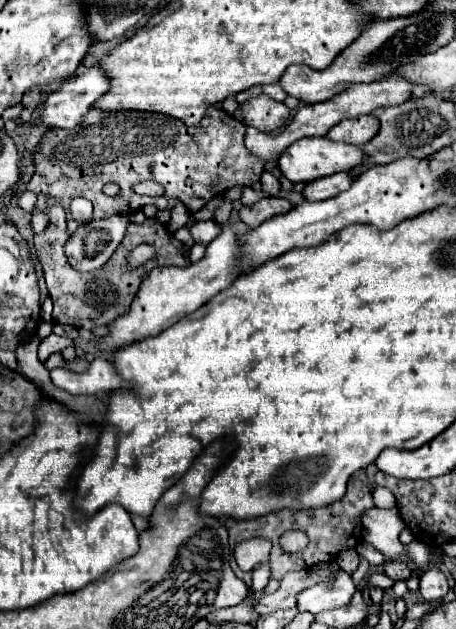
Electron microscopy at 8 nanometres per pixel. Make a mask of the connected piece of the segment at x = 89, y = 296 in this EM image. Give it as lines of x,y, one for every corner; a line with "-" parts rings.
49,201
49,205
47,205
47,209
43,213
47,215
49,225
41,235
35,235
35,249
37,249
37,257
39,257
43,273
45,273
49,297
53,301
53,321
59,323
59,325
75,325
79,329
91,329
95,325
109,325
111,321
115,321
117,317
127,313
135,293
139,291
143,275
147,275
149,269
167,267
167,265
185,267
189,263
187,253
183,253
183,249
167,247
167,245
177,245
173,241
173,235
169,235
169,231
165,231
167,235
163,237
161,231
155,229
157,257
153,261
145,263
141,269
129,271
129,269
103,267
97,273
79,273
67,263
65,251
63,251
65,241
69,239
69,231
65,227
65,211
63,211
63,207
57,205
57,201

